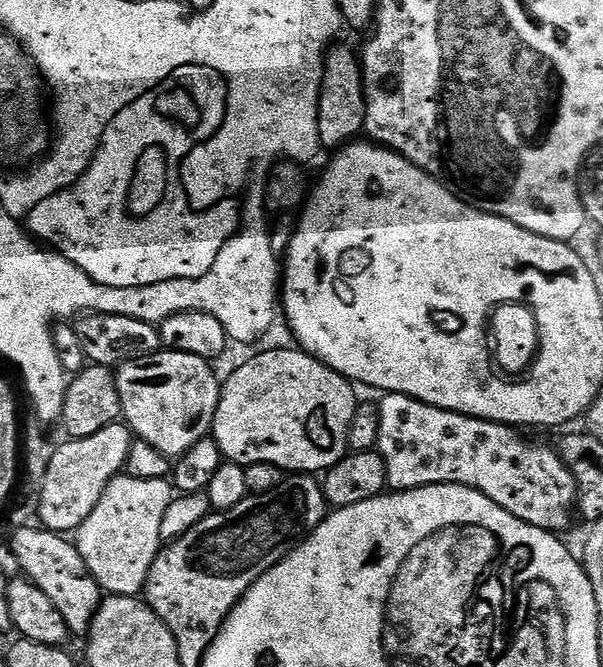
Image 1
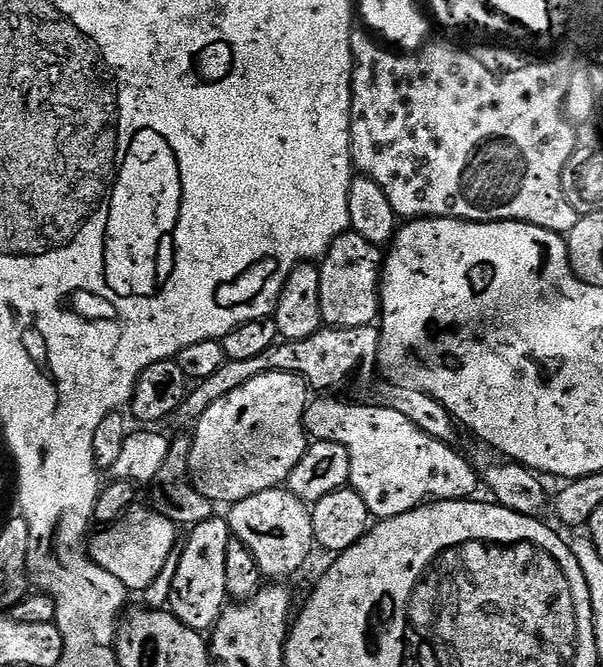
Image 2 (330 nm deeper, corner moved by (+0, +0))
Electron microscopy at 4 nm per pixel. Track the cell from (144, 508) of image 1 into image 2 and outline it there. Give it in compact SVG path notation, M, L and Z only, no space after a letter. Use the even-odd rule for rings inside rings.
M152 508L146 509L145 512L135 512L109 523L112 525L101 534L97 546L96 543L94 546L96 563L110 570L110 574L114 574L114 578L118 578L118 582L122 582L122 586L132 594L150 587L159 578L160 571L168 564L172 547L173 552L177 547L177 525L171 515L163 516Z

